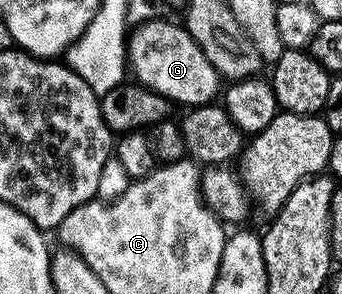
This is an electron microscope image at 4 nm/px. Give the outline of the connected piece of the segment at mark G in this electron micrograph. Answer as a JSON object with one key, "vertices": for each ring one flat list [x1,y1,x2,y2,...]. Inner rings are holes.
{"vertices":[[167,21,143,22,130,31,127,40,130,73,142,85,170,98,172,103,184,102,184,107,187,108,208,105,214,99,211,97,220,93,219,74,213,64,205,60,205,52,201,52,201,48,191,39,187,29]]}

